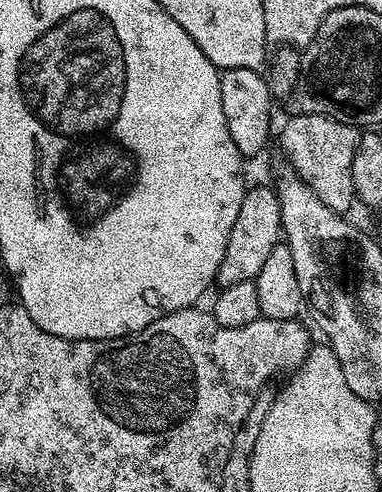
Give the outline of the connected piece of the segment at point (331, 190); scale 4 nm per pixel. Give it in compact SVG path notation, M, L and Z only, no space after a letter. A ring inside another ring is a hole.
M297 113L288 118L287 126L283 129L283 153L287 156L286 164L319 196L325 207L329 207L335 213L346 214L347 208L357 201L353 187L353 155L357 151L360 130L346 121L338 121L335 117L325 115Z

